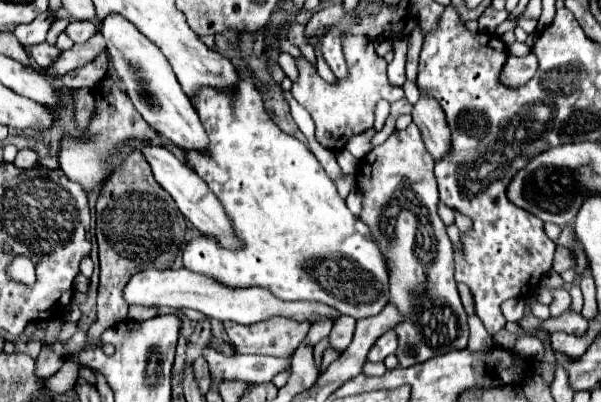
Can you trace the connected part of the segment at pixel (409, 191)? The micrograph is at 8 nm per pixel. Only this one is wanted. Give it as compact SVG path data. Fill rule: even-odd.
M415 124L407 130L395 130L381 146L361 160L357 190L361 192L363 206L361 220L373 230L391 268L391 302L397 304L405 316L405 322L395 328L399 338L395 356L399 364L409 368L431 356L467 348L469 326L453 278L453 244L437 214L439 192L433 160ZM425 330L429 330L429 336Z

